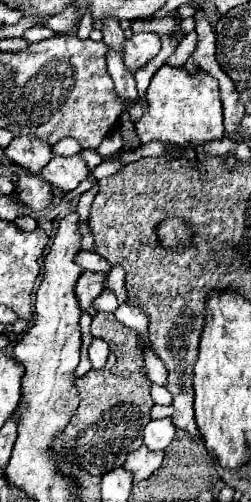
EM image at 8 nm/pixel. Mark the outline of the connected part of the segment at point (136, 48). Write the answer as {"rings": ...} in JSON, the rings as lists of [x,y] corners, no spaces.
{"rings":[[[138,33],[126,39],[124,43],[124,63],[134,73],[138,67],[146,65],[160,51],[160,35],[158,33]]]}

